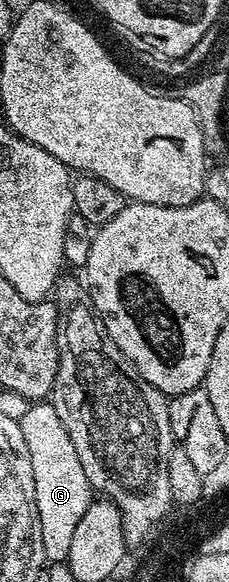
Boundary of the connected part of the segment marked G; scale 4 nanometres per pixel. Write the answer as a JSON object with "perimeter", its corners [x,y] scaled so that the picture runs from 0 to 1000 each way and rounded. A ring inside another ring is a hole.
{"perimeter":[[[153,691],[122,701],[135,703],[100,716],[79,716],[74,734],[100,751],[105,770],[127,773],[127,794],[144,794],[144,835],[162,849],[188,954],[210,964],[275,966],[301,952],[336,897],[354,897],[354,883],[389,876],[406,840],[389,821],[371,821],[336,773],[319,773],[301,739],[284,739],[284,732],[266,732],[266,718],[249,718],[249,704],[231,704],[214,691]]]}

